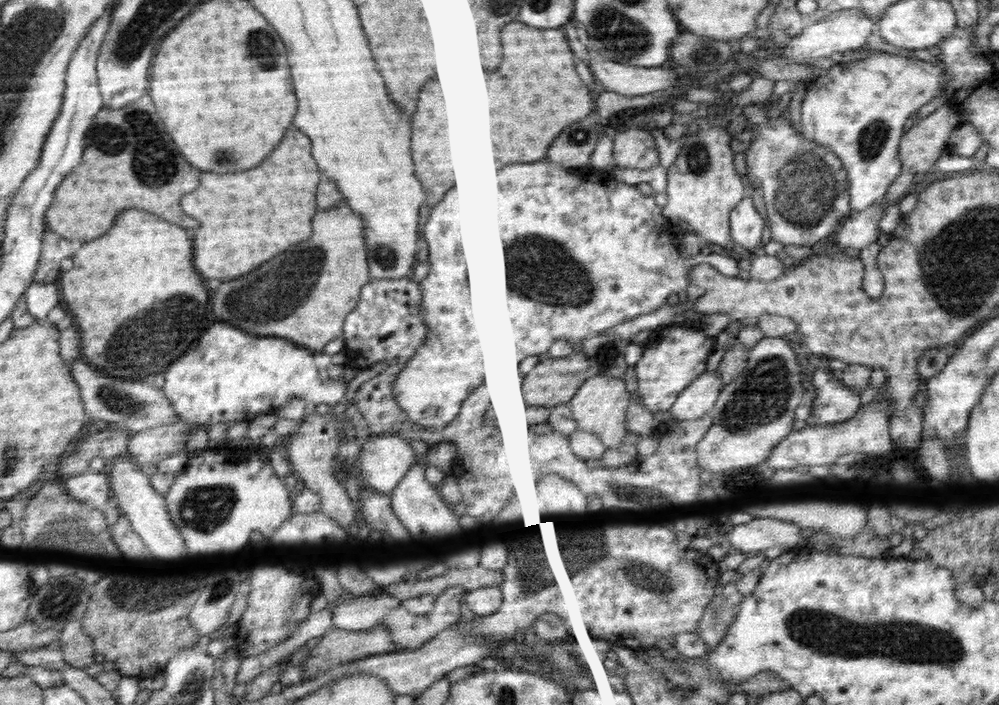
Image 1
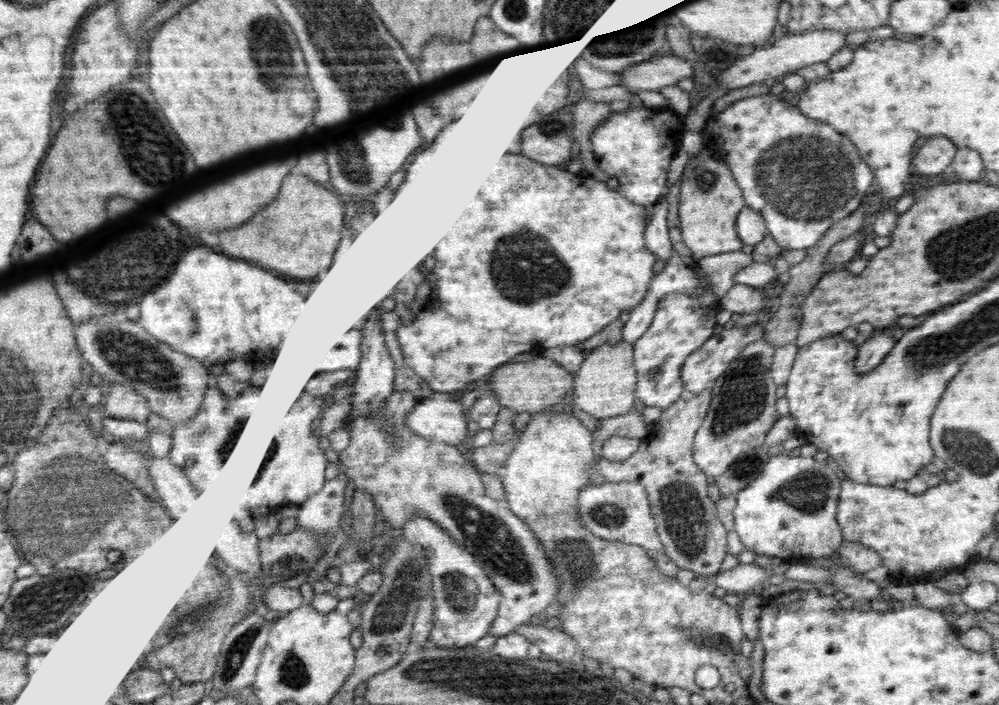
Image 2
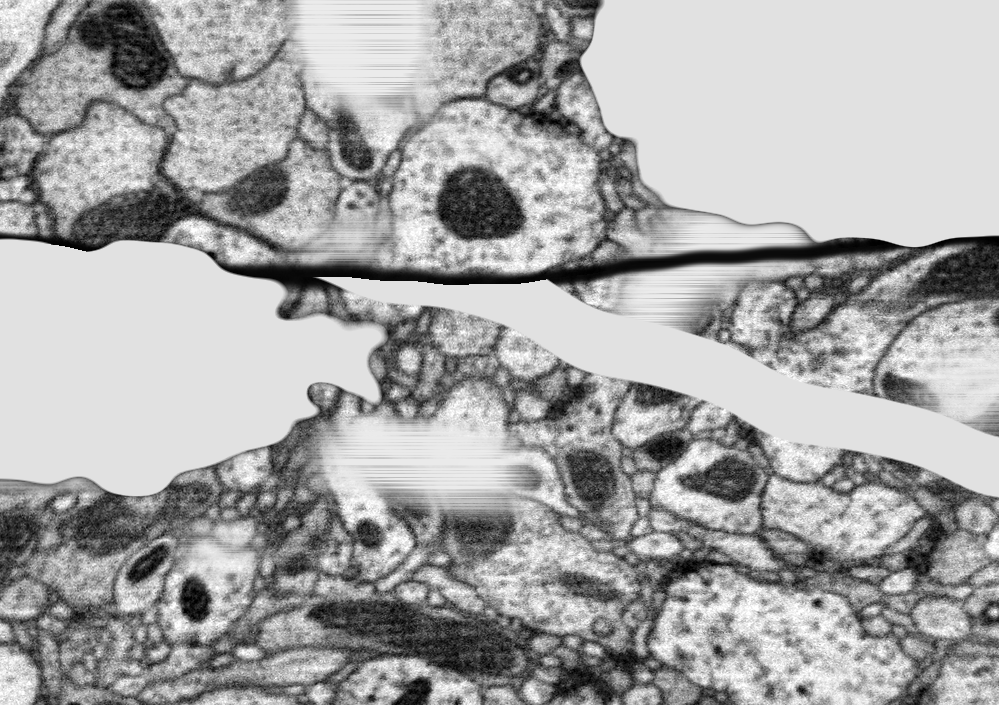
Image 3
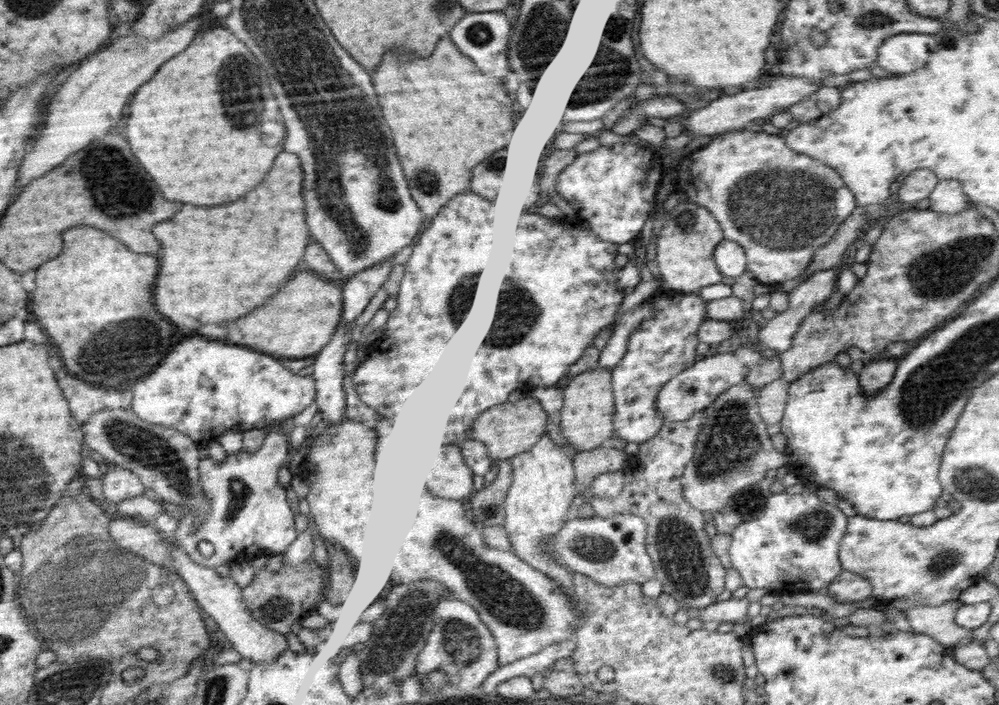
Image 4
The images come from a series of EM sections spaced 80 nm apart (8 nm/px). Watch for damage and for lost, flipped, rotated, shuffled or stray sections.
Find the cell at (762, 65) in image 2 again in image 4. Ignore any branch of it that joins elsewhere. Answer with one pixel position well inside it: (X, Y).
(729, 114)

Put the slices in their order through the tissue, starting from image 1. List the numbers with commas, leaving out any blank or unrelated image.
1, 3, 2, 4

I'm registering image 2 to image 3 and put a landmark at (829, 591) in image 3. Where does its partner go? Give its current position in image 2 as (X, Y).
(921, 606)

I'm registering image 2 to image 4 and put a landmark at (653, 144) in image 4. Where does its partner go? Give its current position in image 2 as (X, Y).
(676, 103)

